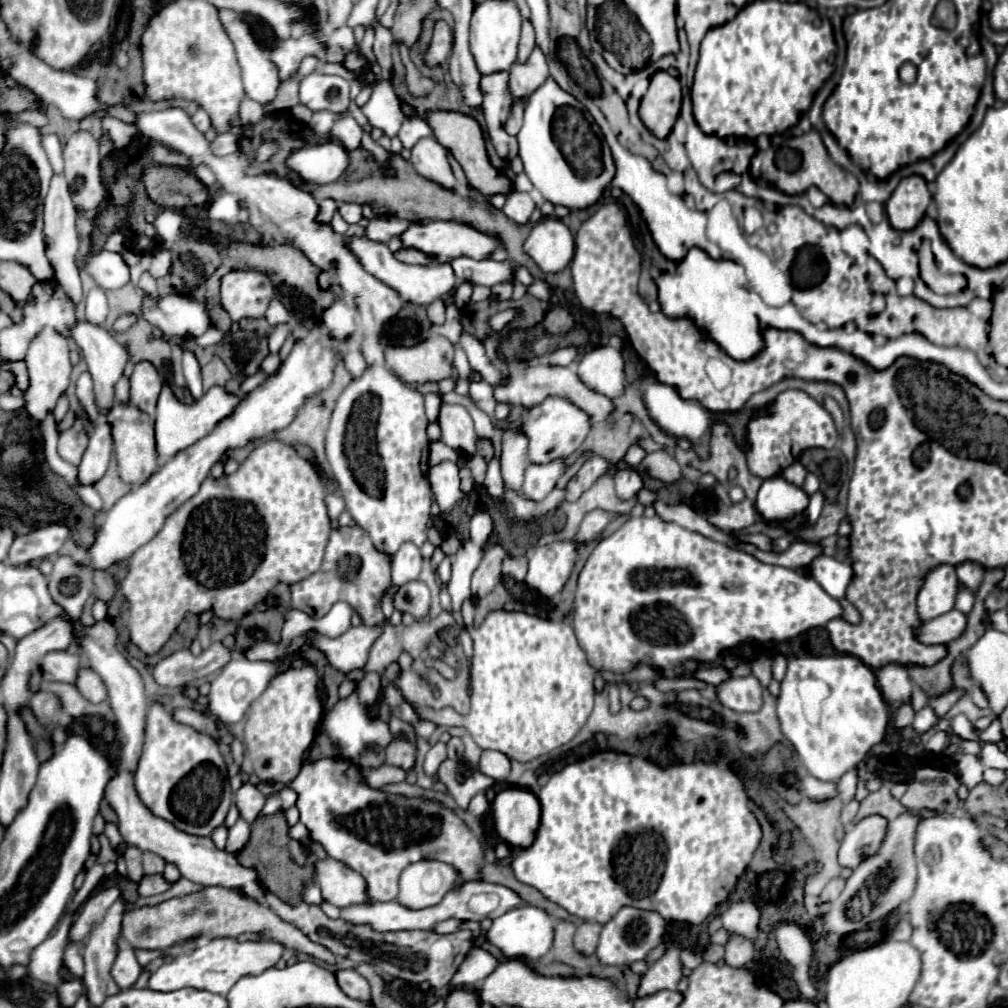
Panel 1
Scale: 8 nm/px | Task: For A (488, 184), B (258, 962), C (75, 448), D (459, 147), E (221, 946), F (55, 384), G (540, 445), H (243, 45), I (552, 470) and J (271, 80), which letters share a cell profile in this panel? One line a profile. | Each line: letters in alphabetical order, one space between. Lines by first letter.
A D
B E
C
F
G
H J
I

